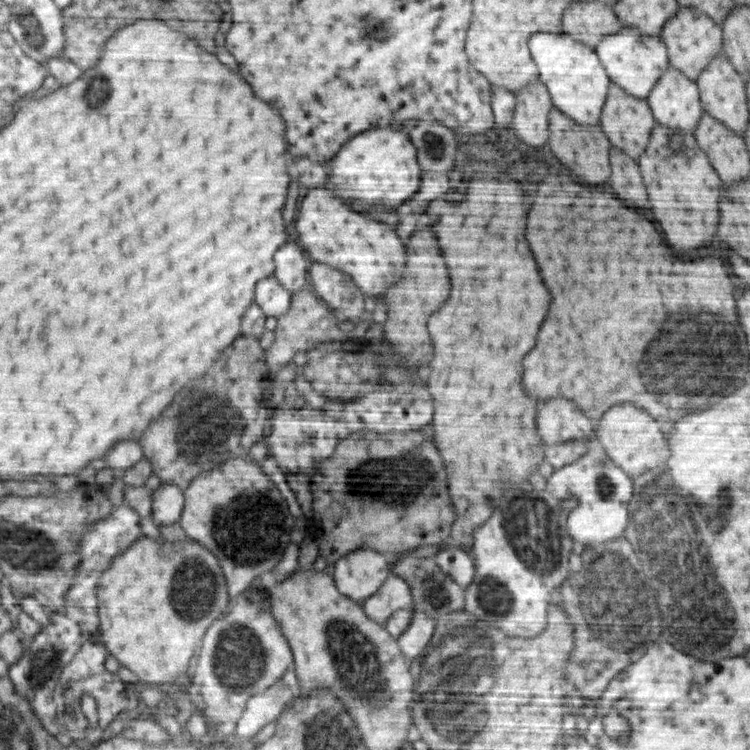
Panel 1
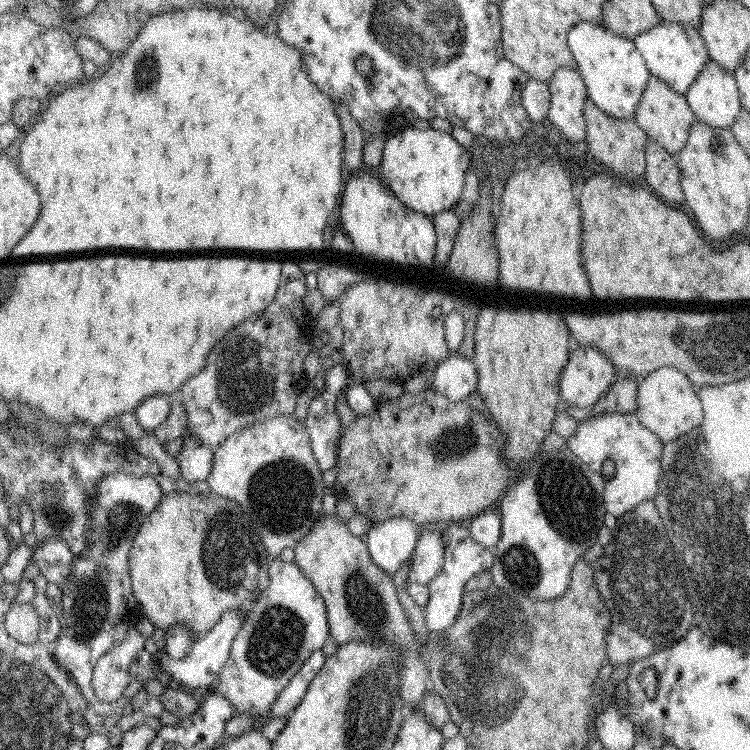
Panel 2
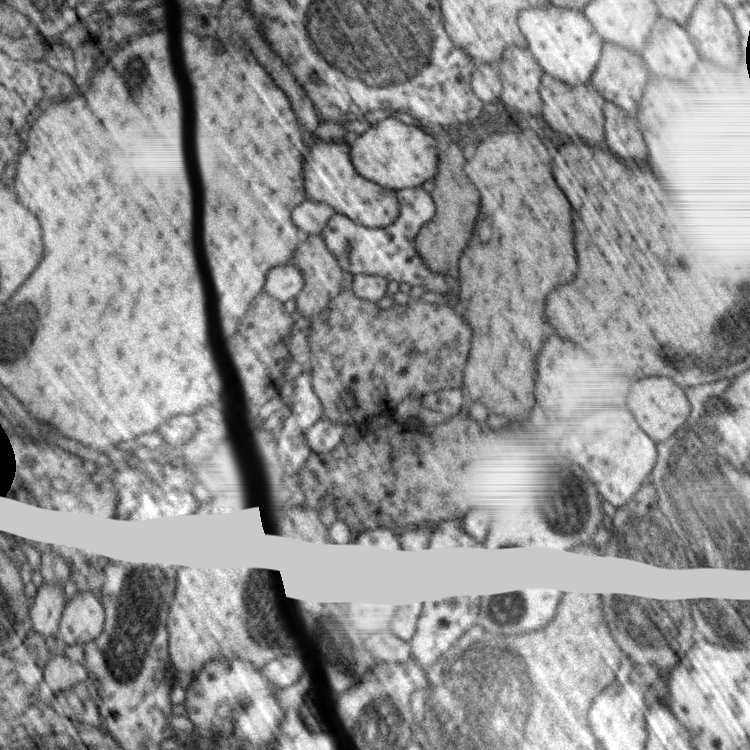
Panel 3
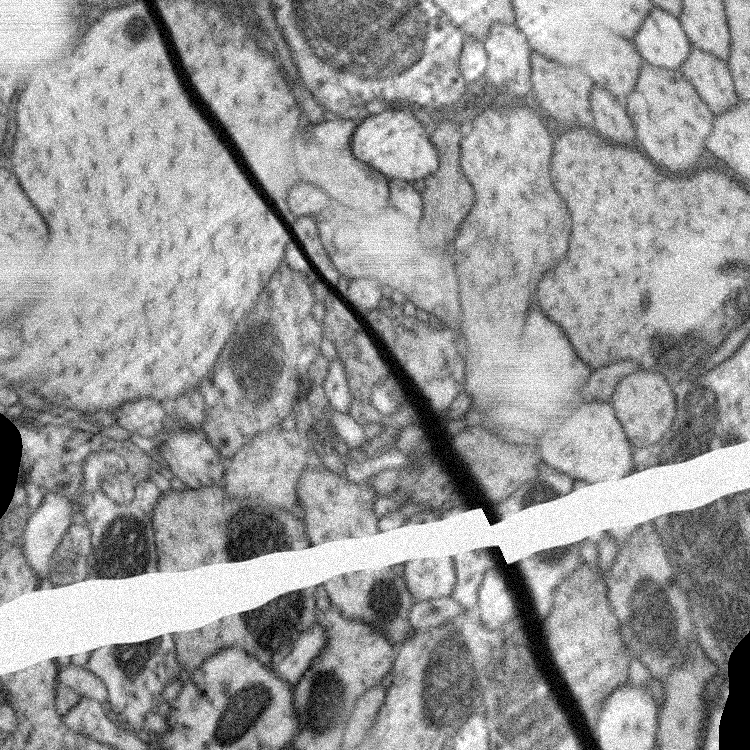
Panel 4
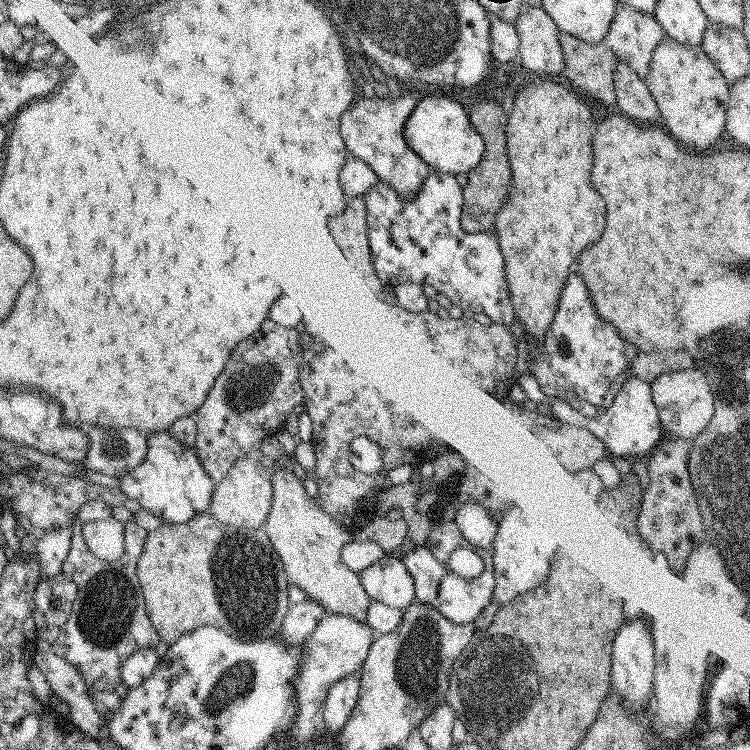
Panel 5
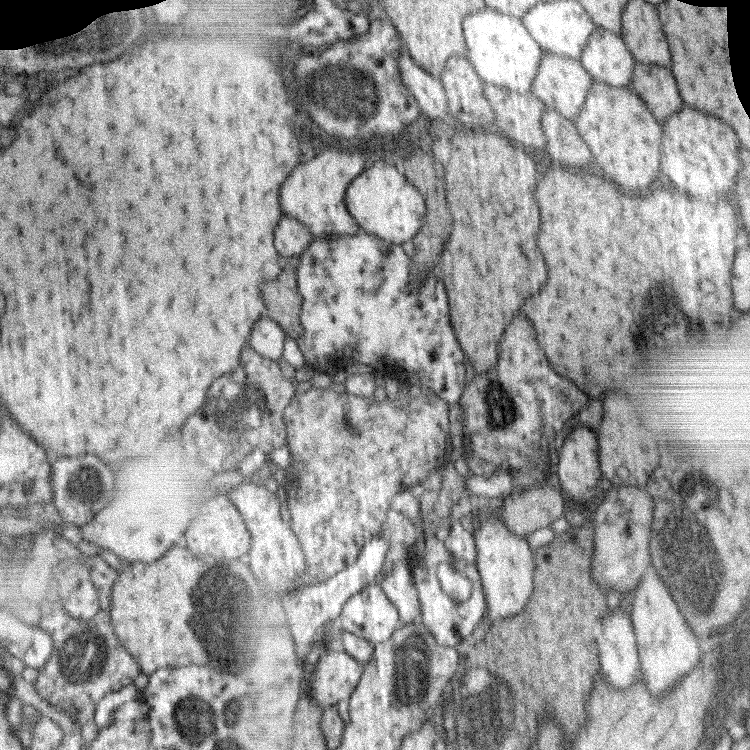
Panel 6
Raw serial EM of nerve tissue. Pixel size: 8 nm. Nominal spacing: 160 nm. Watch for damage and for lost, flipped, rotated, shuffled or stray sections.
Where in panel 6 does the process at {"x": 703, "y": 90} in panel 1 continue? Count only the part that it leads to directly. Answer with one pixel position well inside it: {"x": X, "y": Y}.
{"x": 640, "y": 30}

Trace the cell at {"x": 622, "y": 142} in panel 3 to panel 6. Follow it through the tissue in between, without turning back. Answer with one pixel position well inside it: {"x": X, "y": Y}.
{"x": 561, "y": 140}

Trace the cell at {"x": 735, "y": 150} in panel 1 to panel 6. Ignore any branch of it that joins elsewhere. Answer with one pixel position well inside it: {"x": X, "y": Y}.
{"x": 654, "y": 85}

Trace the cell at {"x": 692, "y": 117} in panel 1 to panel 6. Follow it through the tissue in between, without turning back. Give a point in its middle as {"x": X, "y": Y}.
{"x": 606, "y": 58}

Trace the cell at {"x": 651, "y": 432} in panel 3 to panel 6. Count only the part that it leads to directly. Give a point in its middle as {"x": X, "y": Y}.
{"x": 627, "y": 451}

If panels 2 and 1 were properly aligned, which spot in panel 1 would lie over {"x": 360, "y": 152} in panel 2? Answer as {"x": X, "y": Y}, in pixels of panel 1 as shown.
{"x": 321, "y": 150}

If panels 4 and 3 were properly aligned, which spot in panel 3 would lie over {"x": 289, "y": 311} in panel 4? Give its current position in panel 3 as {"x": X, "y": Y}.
{"x": 271, "y": 327}

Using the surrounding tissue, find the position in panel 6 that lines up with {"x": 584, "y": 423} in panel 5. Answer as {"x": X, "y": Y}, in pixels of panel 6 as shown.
{"x": 526, "y": 491}

